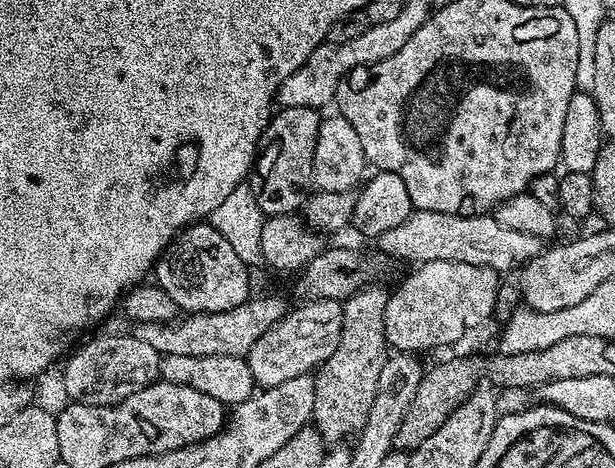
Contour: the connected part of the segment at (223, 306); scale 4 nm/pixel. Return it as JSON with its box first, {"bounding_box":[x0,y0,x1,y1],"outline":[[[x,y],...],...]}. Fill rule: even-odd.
{"bounding_box":[153,221,252,315],"outline":[[[200,221],[184,227],[164,249],[153,268],[153,283],[168,295],[180,312],[187,315],[225,313],[247,302],[252,294],[247,271],[248,264],[233,253],[221,233],[217,233],[210,222]]]}

